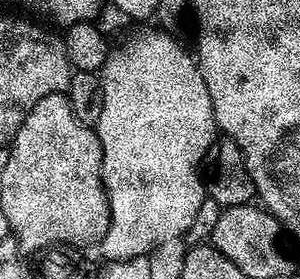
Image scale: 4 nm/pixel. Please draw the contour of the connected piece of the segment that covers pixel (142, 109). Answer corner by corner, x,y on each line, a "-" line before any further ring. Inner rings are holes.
140,26
136,33
133,34
132,37
129,38
128,41
125,42
121,48
113,47
108,54
108,60
105,62
102,69
102,83
104,86
104,101
102,102
102,114
98,118
98,122
94,125
94,131
100,140
100,145
102,146
102,170
100,173
102,174
102,178
104,179
104,193
108,195
108,209
110,210
110,222
108,223
108,229
106,230
106,234
100,240
98,245
98,251
104,255
103,259
105,261
111,260
122,260
122,259
132,259
138,258
139,256
147,256
149,252
152,252
156,246
162,244
162,242
169,241
170,238
174,238
175,236
183,237
191,222
194,220
195,214
198,212
198,208
202,205
204,198
206,197
206,193
204,191
204,182
201,176
202,165
204,162
204,155
208,152
208,148
214,142
214,137
217,135
218,129
216,127
216,119
214,118
214,110
212,109
212,103
210,102
210,90
206,90
206,82
202,78
202,74
200,73
200,65
193,53
191,51
188,52
183,48
182,45
179,44
175,39
177,38
175,35
169,34
159,27
152,26
152,28
144,28
148,26

